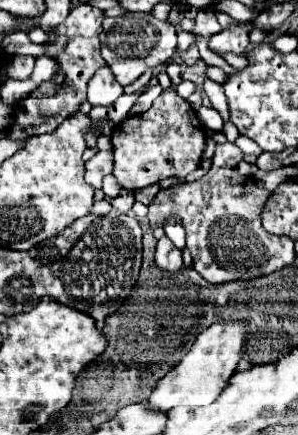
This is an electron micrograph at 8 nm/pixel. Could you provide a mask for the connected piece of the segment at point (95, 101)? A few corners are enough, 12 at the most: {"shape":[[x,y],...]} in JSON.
{"shape":[[107,66],[89,80],[87,102],[109,106],[123,86]]}

